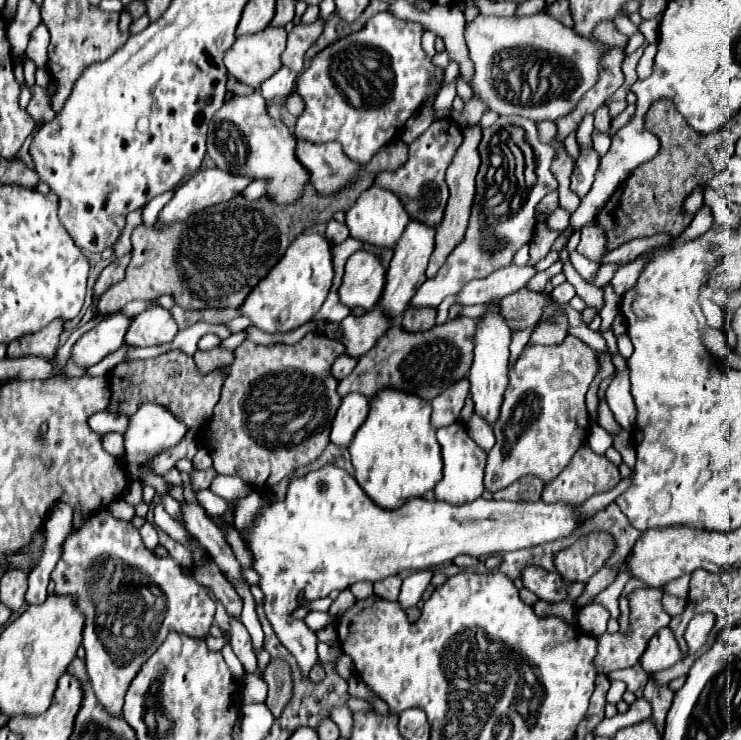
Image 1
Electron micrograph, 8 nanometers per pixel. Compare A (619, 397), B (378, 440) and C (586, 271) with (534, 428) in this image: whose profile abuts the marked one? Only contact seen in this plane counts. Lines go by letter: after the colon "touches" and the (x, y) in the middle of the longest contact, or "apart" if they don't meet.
A: apart
B: apart
C: apart

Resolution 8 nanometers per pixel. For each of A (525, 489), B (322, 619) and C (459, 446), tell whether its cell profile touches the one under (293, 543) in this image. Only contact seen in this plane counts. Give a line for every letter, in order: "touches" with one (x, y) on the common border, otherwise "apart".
A: touches (516, 501)
B: touches (309, 627)
C: touches (456, 504)

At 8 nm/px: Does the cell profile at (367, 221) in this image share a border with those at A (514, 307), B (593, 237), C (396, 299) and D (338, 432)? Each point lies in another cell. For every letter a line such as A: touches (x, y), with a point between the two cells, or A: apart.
A: apart
B: apart
C: touches (402, 233)
D: apart

